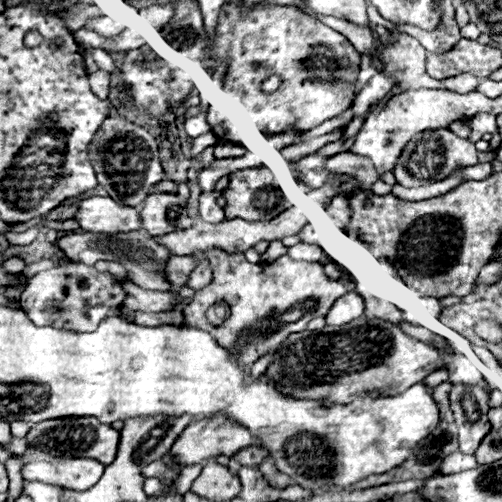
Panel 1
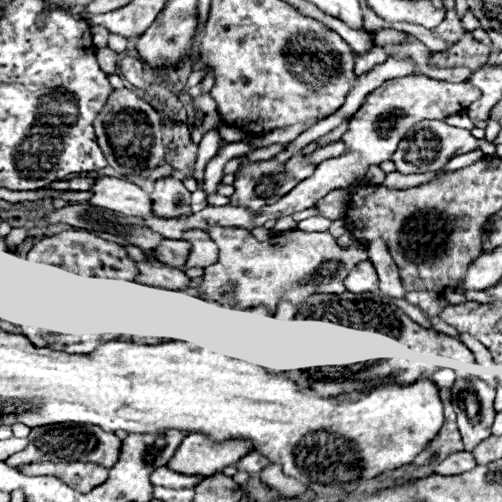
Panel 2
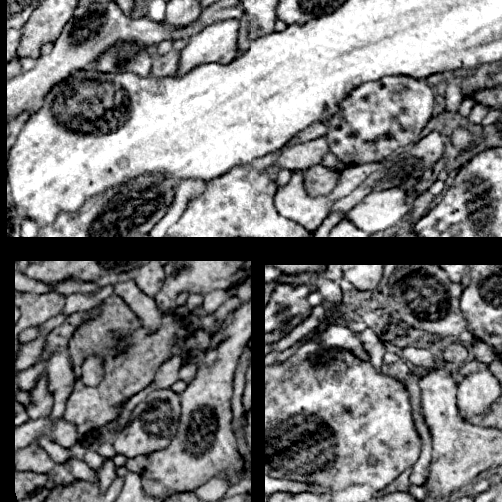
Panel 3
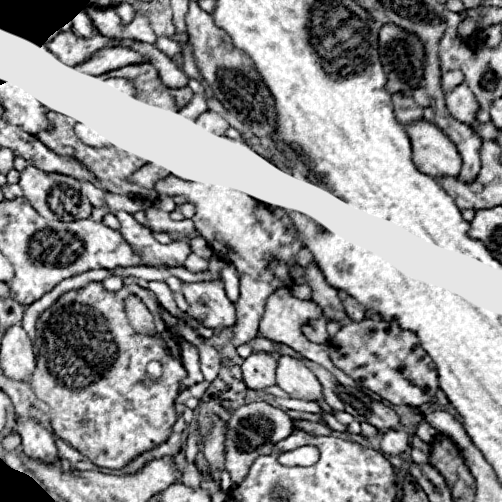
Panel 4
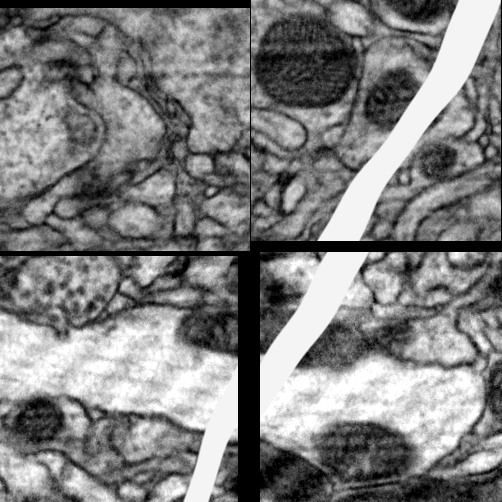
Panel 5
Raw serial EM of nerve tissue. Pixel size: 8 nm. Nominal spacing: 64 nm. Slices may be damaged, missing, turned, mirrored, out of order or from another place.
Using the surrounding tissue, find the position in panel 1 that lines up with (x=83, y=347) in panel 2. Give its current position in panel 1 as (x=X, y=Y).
(x=83, y=325)

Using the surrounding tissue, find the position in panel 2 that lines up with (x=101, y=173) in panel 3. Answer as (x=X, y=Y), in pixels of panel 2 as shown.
(x=356, y=395)

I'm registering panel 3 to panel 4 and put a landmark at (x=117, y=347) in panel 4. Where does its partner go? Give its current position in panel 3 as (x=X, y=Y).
(x=310, y=408)

